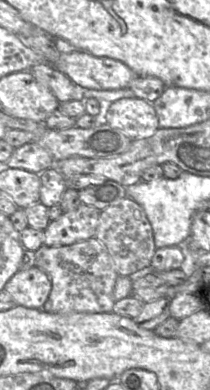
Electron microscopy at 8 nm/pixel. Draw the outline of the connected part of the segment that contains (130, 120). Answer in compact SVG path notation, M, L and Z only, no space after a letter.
M137 97L113 102L103 121L131 140L150 137L159 129L158 117L152 103Z

